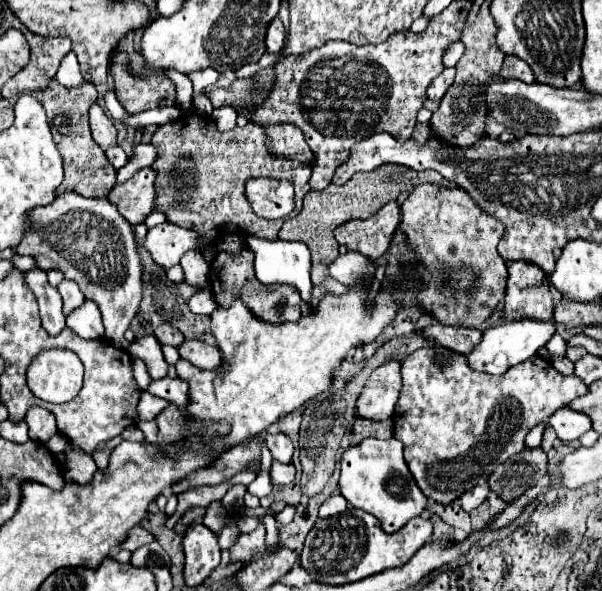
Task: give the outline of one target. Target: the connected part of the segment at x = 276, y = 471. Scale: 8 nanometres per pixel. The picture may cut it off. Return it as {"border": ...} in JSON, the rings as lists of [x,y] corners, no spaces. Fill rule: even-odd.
{"border":[[[273,461],[271,465],[271,483],[273,485],[289,485],[295,477],[295,467],[289,463],[279,463],[279,461]]]}

